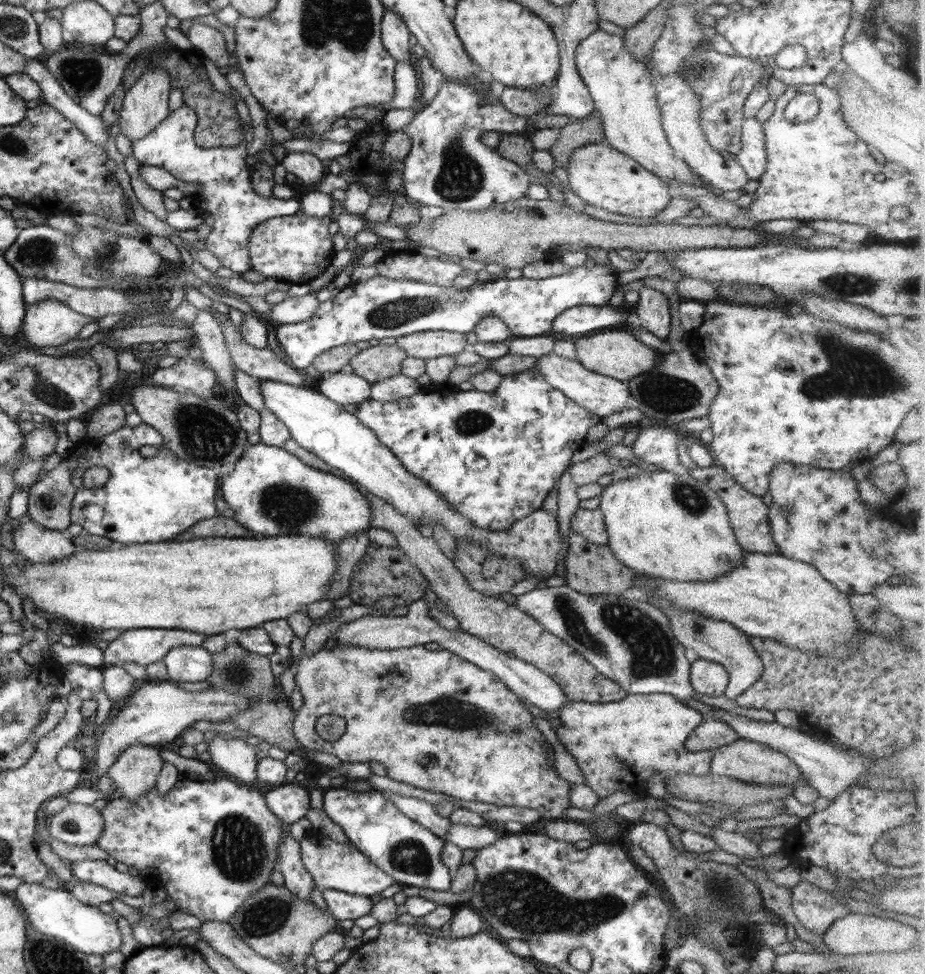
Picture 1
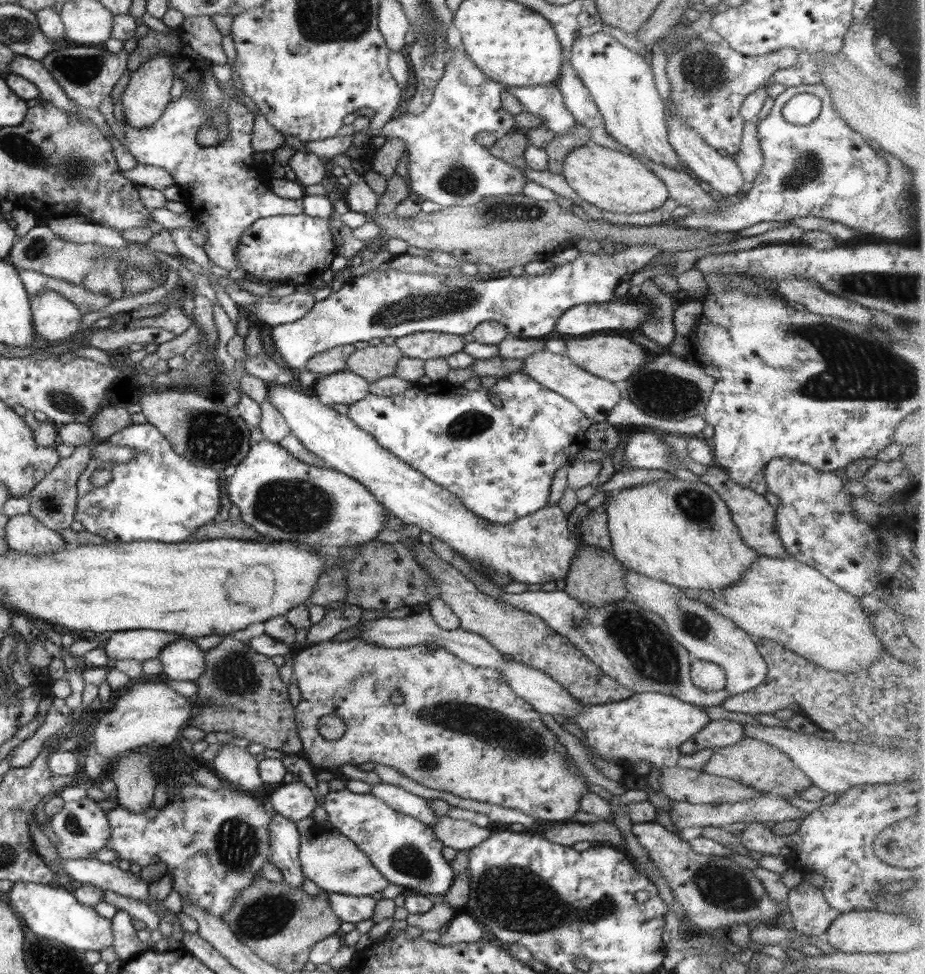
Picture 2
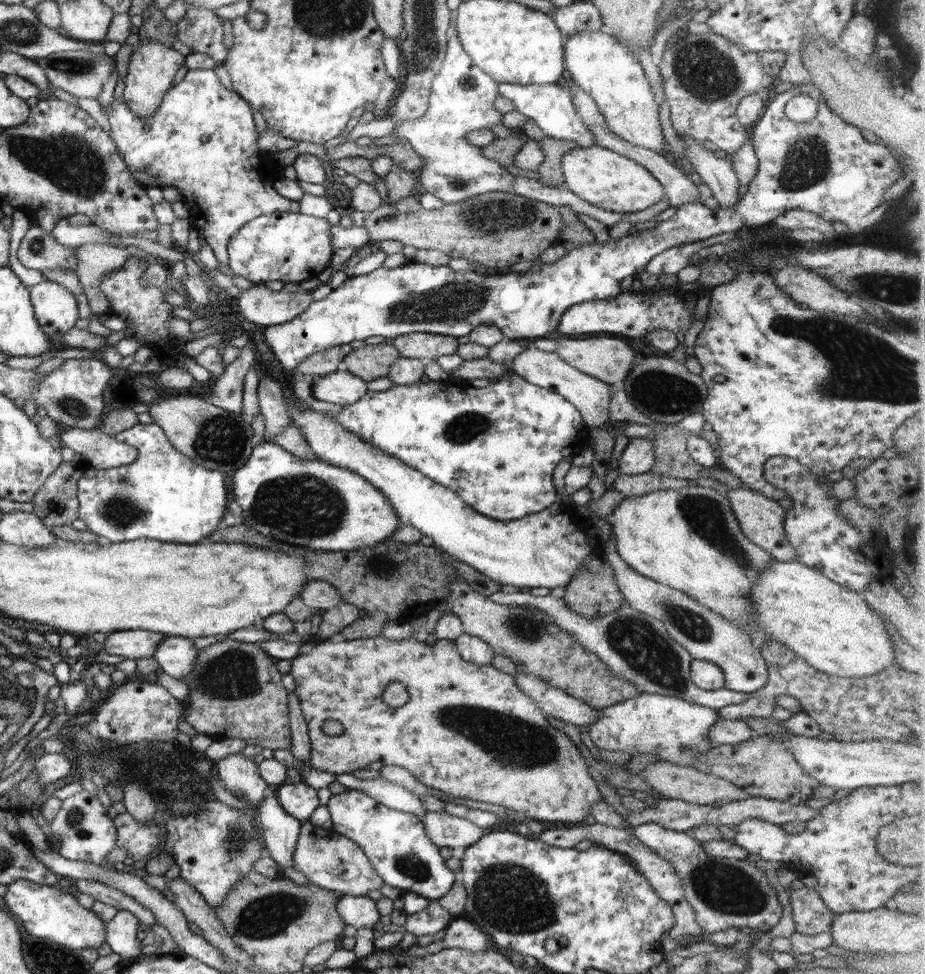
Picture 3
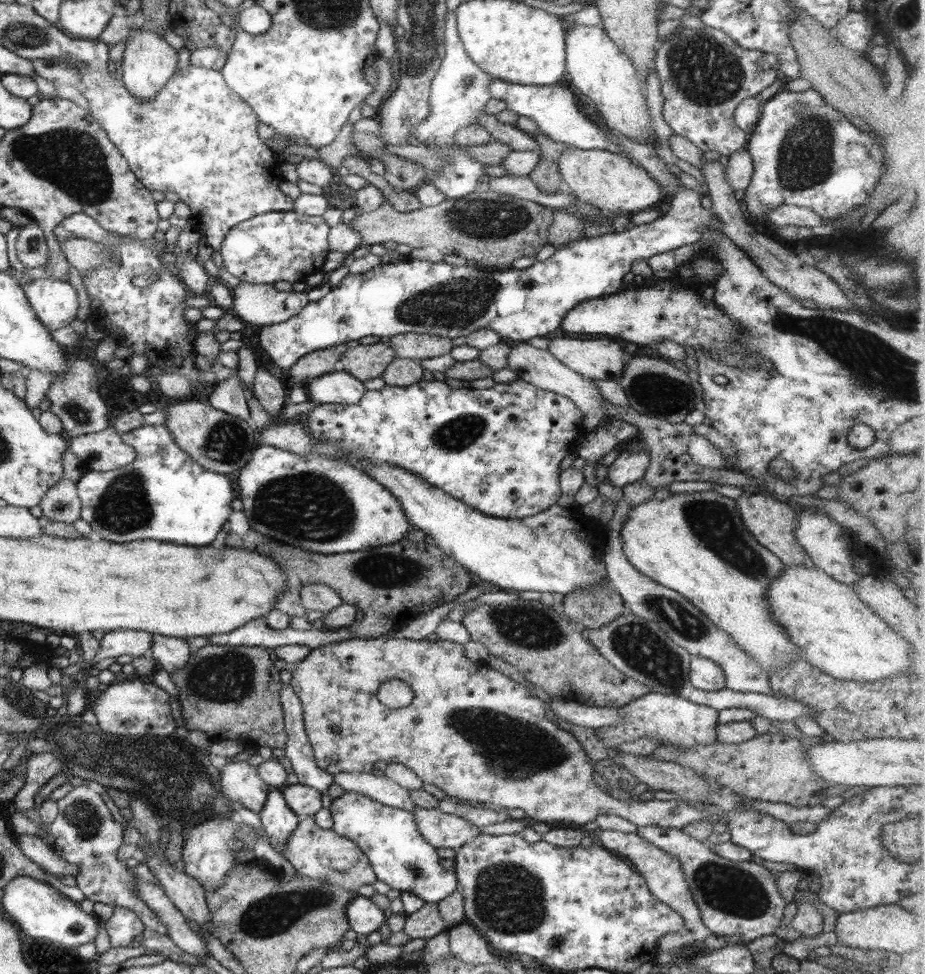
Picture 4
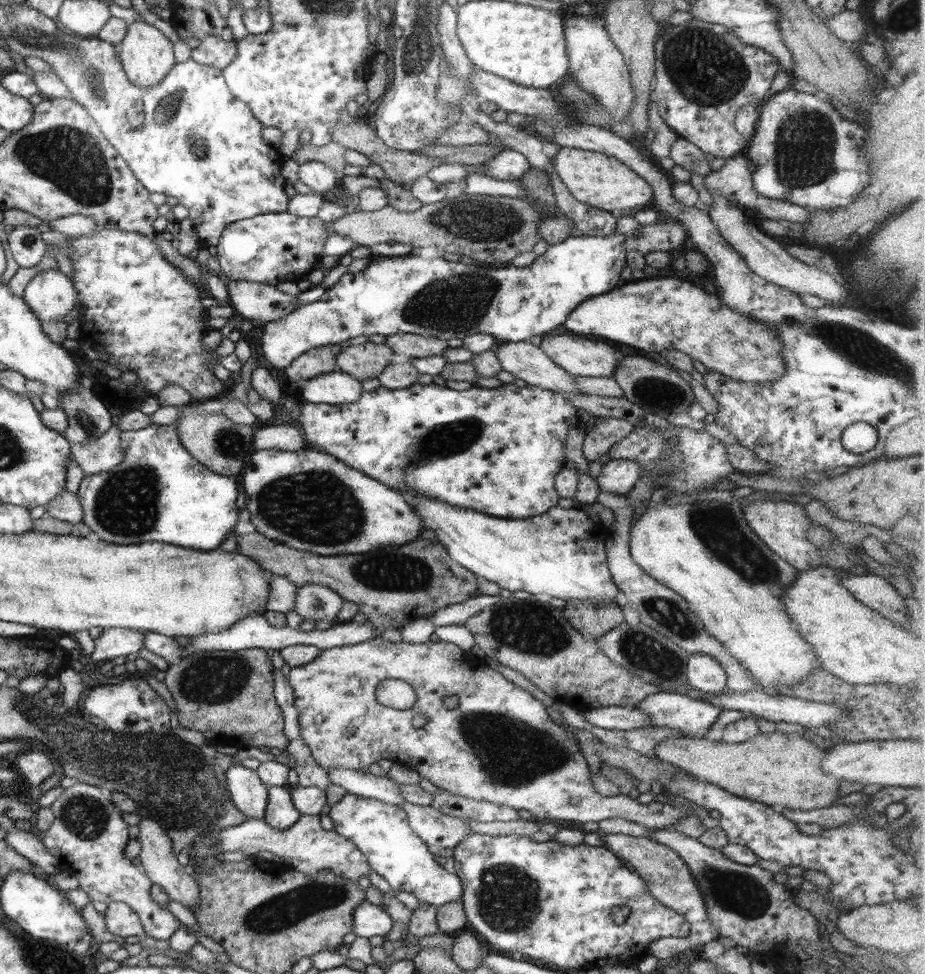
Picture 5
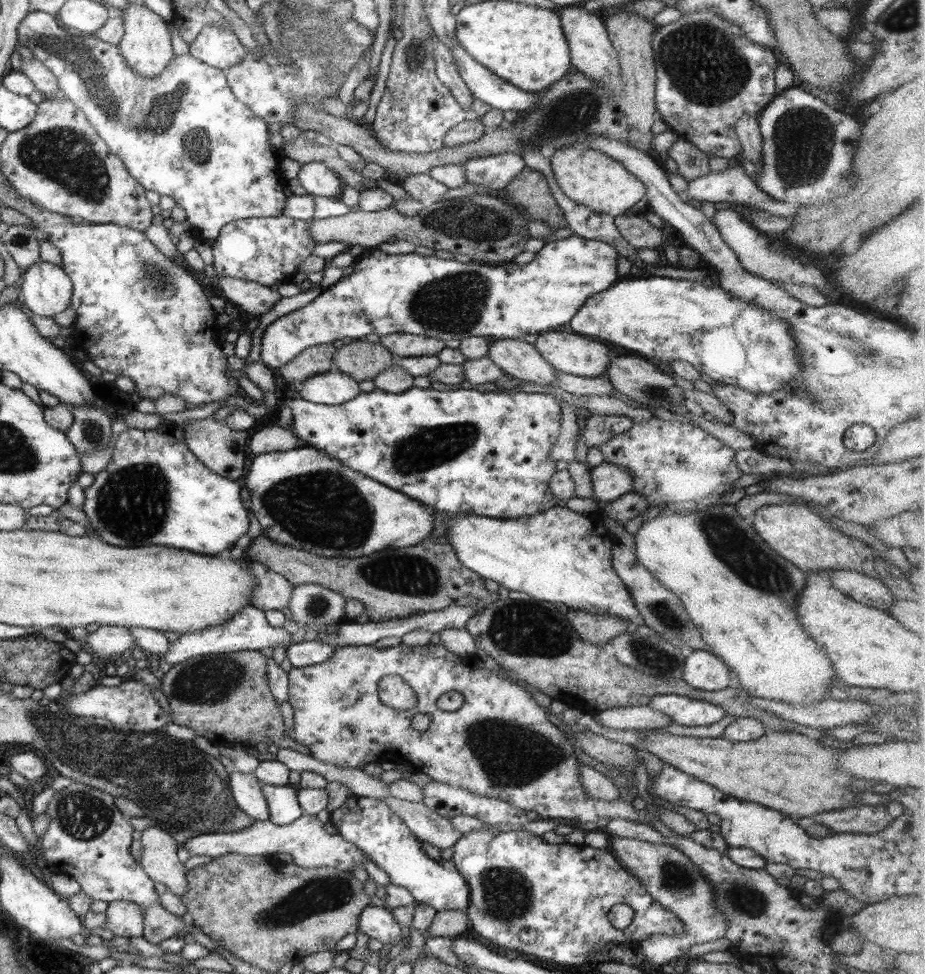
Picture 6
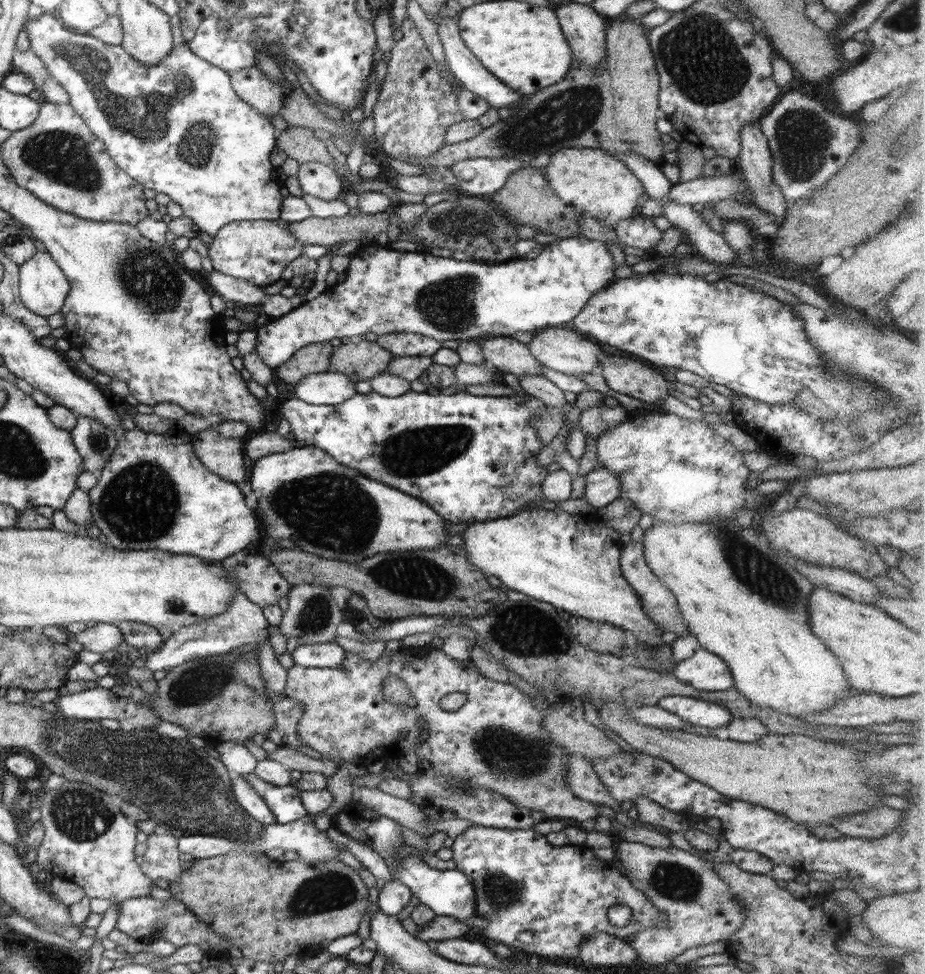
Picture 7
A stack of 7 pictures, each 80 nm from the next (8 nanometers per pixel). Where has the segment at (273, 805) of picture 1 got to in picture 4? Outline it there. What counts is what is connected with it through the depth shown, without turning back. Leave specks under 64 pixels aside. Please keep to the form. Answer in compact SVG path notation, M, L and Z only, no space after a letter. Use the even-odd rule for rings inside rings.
M297 783L286 784L281 791L288 808L300 818L314 817L322 808L322 793L315 788Z

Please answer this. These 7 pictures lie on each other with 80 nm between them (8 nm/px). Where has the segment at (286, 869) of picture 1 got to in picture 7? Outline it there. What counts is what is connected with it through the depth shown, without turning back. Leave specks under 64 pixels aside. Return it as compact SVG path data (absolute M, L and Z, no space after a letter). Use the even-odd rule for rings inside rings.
M254 773L244 776L260 793L275 816L276 823L288 824L308 816L309 812L302 806L299 791L292 785L273 785L262 780Z

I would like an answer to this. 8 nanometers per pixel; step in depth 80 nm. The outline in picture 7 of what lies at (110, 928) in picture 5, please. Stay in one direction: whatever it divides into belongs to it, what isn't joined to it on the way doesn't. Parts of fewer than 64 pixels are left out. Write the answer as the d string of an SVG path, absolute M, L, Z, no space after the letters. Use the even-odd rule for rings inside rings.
M141 896L140 898L123 900L119 906L120 913L115 929L123 931L124 934L128 934L132 938L145 939L150 943L164 940L176 945L177 948L185 944L197 944L207 954L210 952L223 954L223 948L231 945L225 938L218 936L211 928L200 922L196 915L184 906L184 903L174 897L168 900L156 900L151 896Z

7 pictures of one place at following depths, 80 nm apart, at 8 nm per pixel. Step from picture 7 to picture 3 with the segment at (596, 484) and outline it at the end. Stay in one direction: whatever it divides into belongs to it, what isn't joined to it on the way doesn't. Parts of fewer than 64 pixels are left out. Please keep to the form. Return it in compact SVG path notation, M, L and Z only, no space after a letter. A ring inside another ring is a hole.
M646 437L631 438L629 443L613 463L613 467L620 469L618 476L627 474L642 474L654 466L655 454L650 439Z

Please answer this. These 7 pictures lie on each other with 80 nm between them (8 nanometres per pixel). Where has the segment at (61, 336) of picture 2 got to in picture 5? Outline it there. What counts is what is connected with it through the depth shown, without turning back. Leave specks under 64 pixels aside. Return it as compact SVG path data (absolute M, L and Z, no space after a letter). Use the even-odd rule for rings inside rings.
M46 269L33 277L23 296L43 322L64 321L79 302L73 280L54 269Z

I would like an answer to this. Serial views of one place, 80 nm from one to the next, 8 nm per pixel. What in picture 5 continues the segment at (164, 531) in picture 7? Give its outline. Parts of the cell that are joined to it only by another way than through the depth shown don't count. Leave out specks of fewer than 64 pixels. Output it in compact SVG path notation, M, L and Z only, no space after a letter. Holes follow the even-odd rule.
M150 423L146 428L136 429L135 431L121 432L121 445L125 452L125 459L112 471L101 472L98 474L85 475L77 490L83 517L82 522L87 524L93 532L99 537L113 544L140 544L147 542L176 544L176 546L184 546L184 548L194 548L194 550L214 550L220 546L220 542L224 540L226 533L233 530L237 524L239 510L236 507L236 498L238 496L238 484L235 477L222 476L220 473L212 472L207 466L200 464L179 441L179 436L175 425L157 425Z

